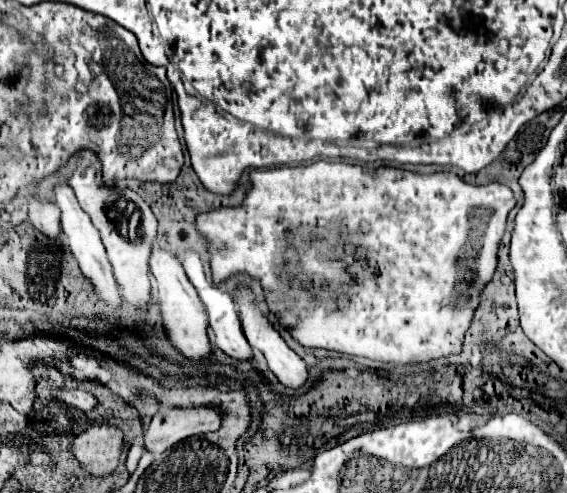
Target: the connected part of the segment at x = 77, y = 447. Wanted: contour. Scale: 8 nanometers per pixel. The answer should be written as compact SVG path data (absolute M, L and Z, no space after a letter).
M91 424L69 444L75 460L91 476L107 476L119 464L123 432L111 424Z

